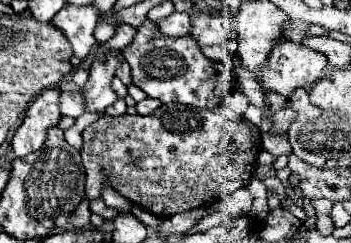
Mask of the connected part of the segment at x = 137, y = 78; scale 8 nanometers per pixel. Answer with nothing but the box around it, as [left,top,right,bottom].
[122,21,232,109]

